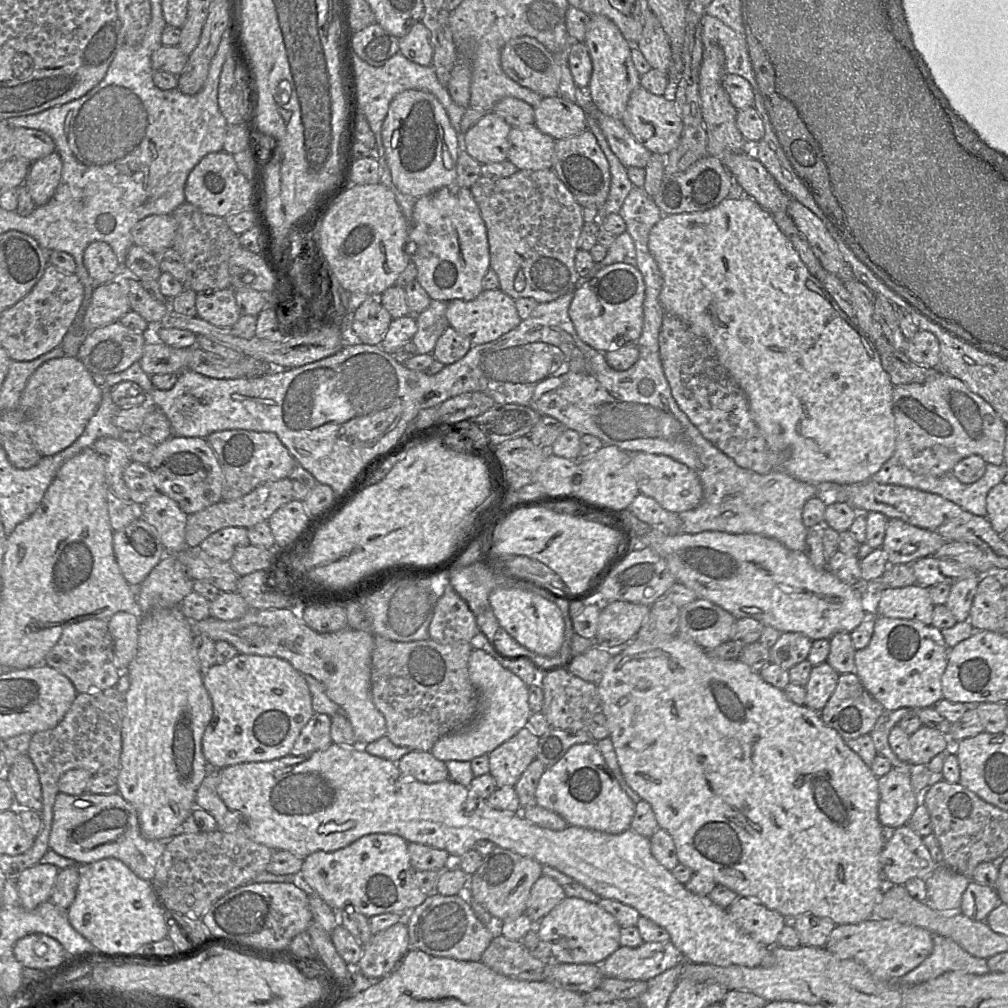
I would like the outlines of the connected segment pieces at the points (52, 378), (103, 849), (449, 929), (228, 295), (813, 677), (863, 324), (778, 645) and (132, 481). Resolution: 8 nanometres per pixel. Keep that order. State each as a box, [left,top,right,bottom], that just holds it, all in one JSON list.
[[20,356,102,457],[49,792,168,881],[405,893,494,961],[196,287,240,327],[805,661,839,712],[842,278,883,342],[769,632,812,670],[123,462,159,505]]

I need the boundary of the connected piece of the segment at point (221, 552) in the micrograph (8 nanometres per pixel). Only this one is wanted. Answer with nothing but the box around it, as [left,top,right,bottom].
[199,527,250,562]

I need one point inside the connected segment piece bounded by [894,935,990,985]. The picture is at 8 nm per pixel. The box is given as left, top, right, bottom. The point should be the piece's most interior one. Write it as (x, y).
(947, 956)

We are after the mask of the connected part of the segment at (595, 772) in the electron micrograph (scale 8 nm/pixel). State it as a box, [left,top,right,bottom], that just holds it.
[535,742,636,834]

